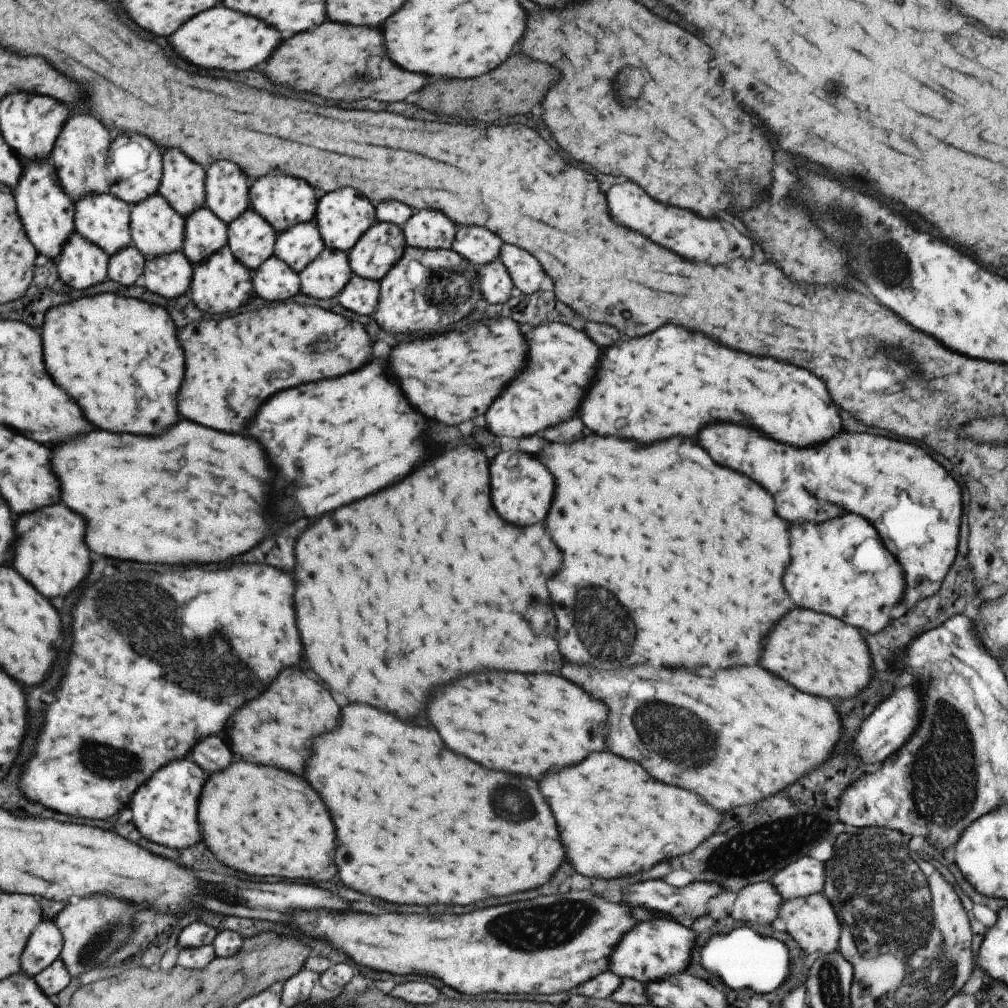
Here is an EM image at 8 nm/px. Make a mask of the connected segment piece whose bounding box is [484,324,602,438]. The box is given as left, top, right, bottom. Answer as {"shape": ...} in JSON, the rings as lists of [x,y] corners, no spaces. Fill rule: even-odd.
{"shape":[[[544,324],[534,328],[534,334],[528,332],[526,340],[530,352],[524,372],[494,400],[484,416],[488,430],[498,436],[529,437],[574,416],[600,365],[602,352],[598,344],[582,330],[564,324]]]}

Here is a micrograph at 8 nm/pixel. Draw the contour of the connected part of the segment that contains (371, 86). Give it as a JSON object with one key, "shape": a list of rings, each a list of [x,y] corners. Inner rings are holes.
{"shape":[[[326,20],[318,32],[300,32],[284,40],[264,66],[264,76],[270,82],[290,86],[298,92],[318,94],[326,100],[354,102],[374,98],[382,102],[398,102],[424,86],[424,76],[410,74],[398,68],[384,52],[382,32],[366,26],[350,26]],[[378,64],[378,78],[376,78]]]}

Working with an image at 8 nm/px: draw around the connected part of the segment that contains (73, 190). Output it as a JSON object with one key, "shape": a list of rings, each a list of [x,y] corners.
{"shape":[[[74,114],[70,116],[68,122],[65,122],[54,143],[50,162],[56,169],[60,186],[74,202],[82,200],[86,195],[110,193],[107,169],[110,144],[112,144],[110,132],[94,116]]]}

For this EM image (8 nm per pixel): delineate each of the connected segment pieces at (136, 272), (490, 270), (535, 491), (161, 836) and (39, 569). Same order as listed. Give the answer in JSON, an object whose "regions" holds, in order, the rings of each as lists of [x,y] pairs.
{"regions":[[[[126,247],[109,256],[107,279],[120,282],[124,286],[140,283],[146,261],[145,256],[136,247]]],[[[500,258],[478,268],[477,273],[480,290],[486,302],[504,304],[511,297],[510,290],[514,283]]],[[[521,450],[501,452],[490,462],[490,476],[492,502],[502,518],[518,522],[522,526],[532,526],[546,518],[554,498],[555,482],[552,474],[538,458],[532,458]]],[[[192,760],[170,762],[168,766],[157,770],[136,789],[129,802],[130,818],[138,828],[138,832],[156,844],[174,850],[182,850],[198,844],[202,840],[200,824],[198,824],[198,800],[206,780],[208,774]]],[[[46,506],[16,522],[18,544],[14,568],[46,598],[66,598],[90,570],[90,550],[84,544],[86,522],[66,506]]]]}

